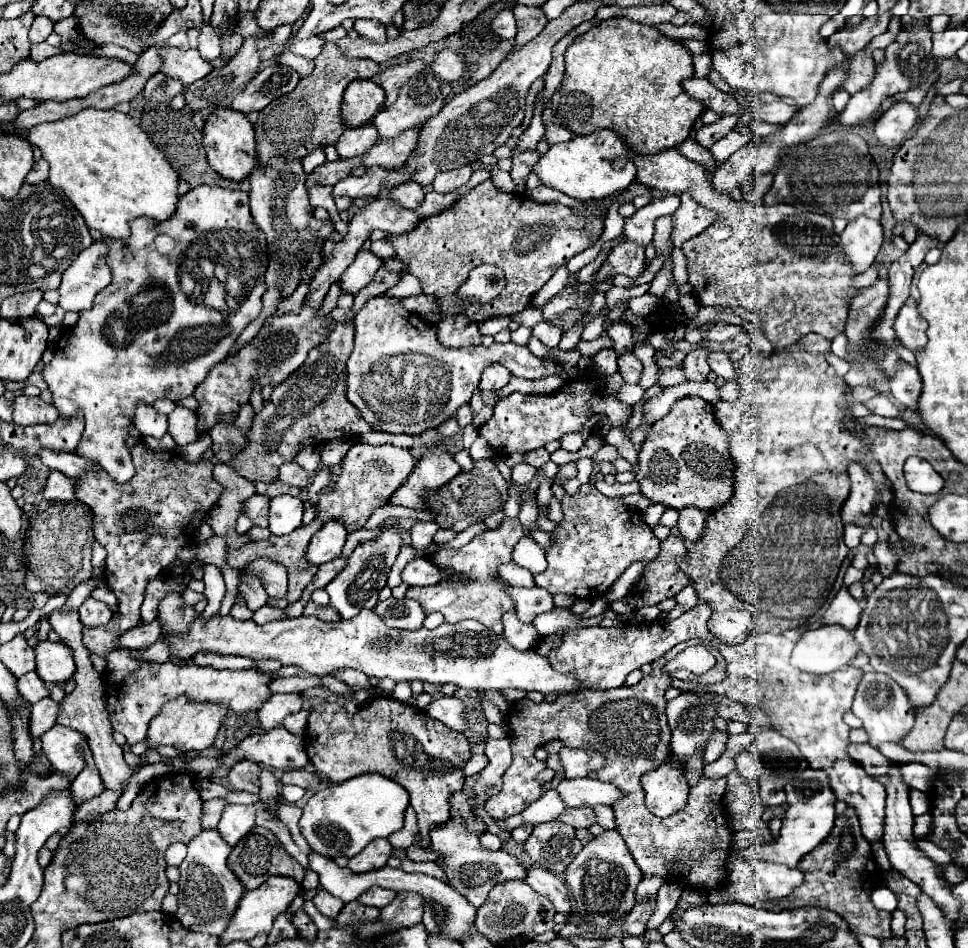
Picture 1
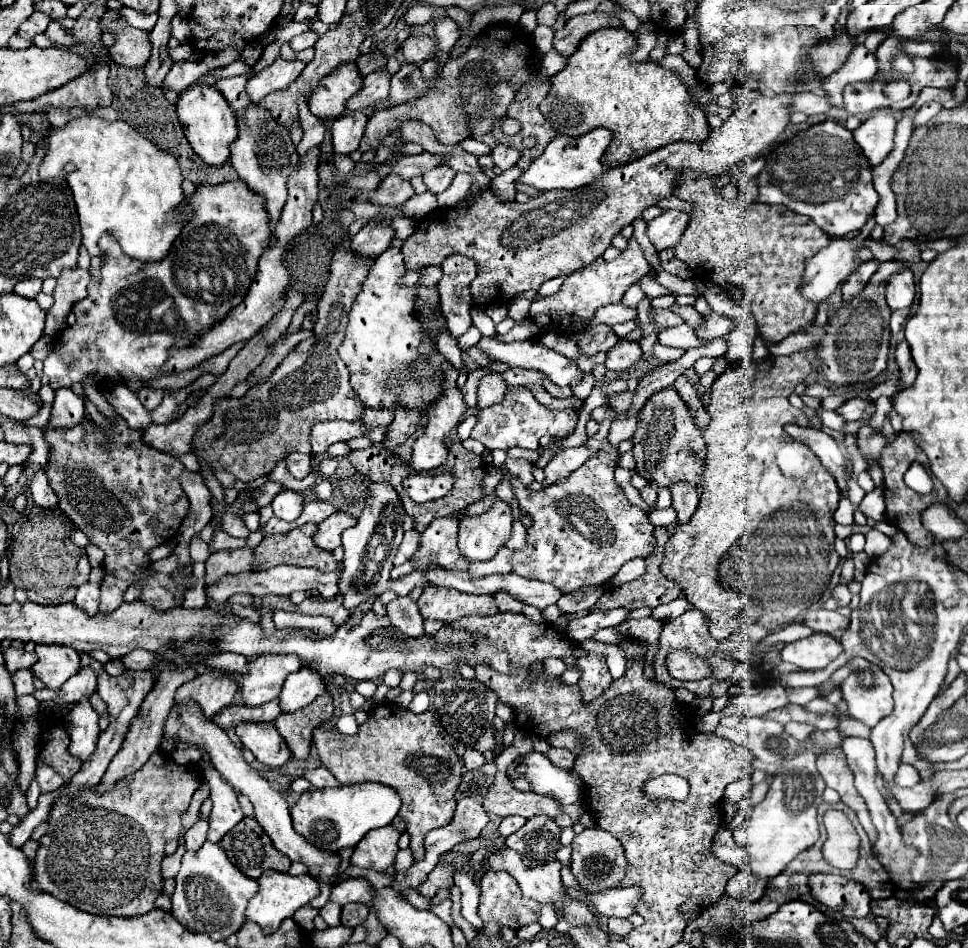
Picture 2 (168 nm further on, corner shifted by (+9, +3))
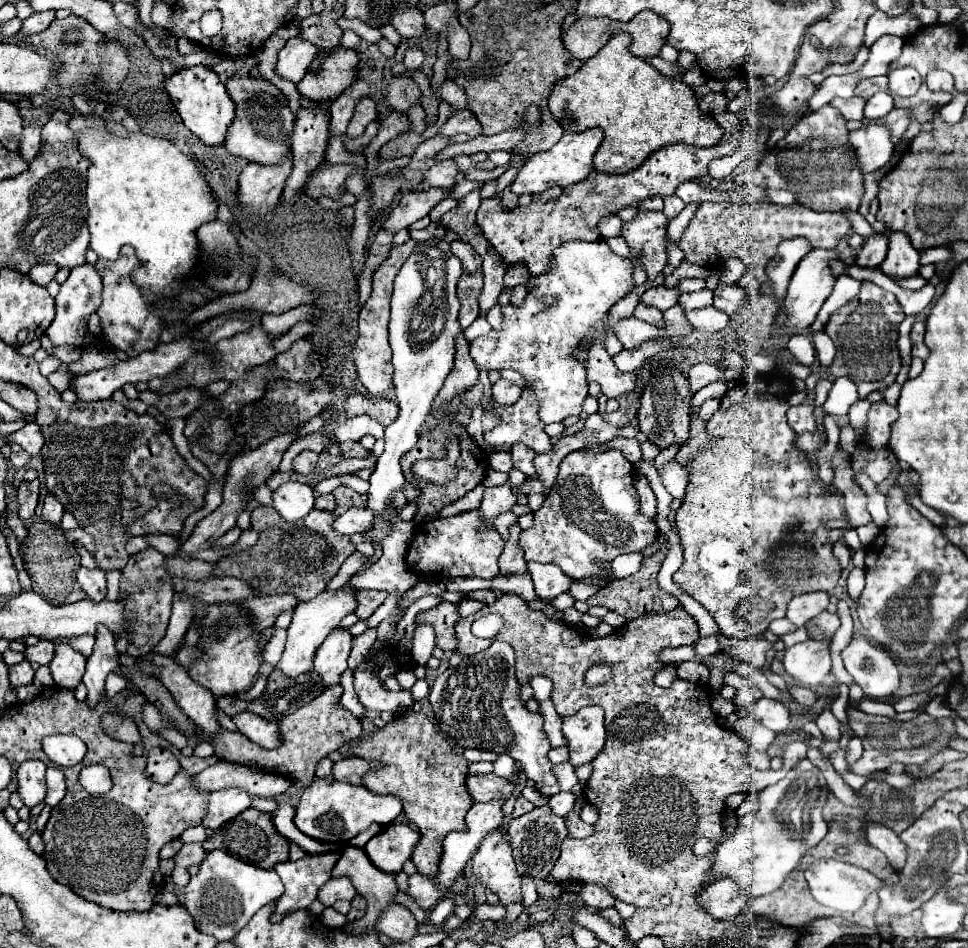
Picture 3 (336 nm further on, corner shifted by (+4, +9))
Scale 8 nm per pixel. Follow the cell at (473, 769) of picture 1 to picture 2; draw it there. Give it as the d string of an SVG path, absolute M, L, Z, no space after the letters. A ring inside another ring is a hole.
M465 750L465 754L463 754L463 764L465 764L465 768L467 770L475 770L475 768L481 768L483 764L485 764L485 758L483 758L483 754L481 752L477 752L477 750Z

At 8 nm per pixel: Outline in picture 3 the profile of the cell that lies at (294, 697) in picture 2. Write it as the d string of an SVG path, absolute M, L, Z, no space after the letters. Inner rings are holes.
M336 628L328 634L322 646L316 650L310 674L316 674L324 688L338 686L342 672L348 668L348 656L352 648L352 636L344 628Z

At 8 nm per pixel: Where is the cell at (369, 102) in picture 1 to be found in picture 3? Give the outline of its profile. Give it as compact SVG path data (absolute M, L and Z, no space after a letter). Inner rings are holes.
M334 48L330 56L320 60L318 58L308 66L306 76L296 84L298 92L316 104L332 102L340 92L344 92L352 82L358 78L358 62L360 56L356 50Z

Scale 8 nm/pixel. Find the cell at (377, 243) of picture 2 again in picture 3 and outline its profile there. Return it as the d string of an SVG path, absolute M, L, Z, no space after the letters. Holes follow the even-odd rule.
M430 188L430 190L420 190L420 192L406 192L406 194L402 196L400 204L398 204L396 208L392 208L392 210L390 210L390 214L388 214L388 218L380 224L380 230L388 232L388 234L396 234L398 230L410 228L410 224L412 224L412 222L416 222L416 220L424 218L424 216L430 212L430 208L432 208L432 206L436 206L440 200L444 200L444 198L446 198L446 194L448 194L450 190L452 190L452 188L448 188L448 190Z

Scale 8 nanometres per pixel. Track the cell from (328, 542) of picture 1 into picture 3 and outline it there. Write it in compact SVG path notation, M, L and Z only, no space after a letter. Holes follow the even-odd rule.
M350 508L344 514L336 516L334 520L334 530L342 536L364 532L370 526L372 526L372 512L368 508Z

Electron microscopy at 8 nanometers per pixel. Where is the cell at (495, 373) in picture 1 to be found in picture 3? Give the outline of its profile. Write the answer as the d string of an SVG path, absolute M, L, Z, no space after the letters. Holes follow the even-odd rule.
M502 378L492 386L492 398L502 406L514 404L520 398L520 392L522 392L520 386L516 386L516 384L508 382L508 380L502 380Z

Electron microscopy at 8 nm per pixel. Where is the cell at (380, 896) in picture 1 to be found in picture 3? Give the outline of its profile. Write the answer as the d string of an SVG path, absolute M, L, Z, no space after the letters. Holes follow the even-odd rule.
M330 878L318 892L318 900L324 906L332 906L336 900L352 900L356 896L356 888L348 878Z

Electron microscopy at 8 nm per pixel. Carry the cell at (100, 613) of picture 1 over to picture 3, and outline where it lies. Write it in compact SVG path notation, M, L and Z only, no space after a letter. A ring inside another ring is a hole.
M80 568L76 578L78 578L78 584L82 586L82 590L86 592L86 596L92 602L100 602L100 600L106 598L106 572L104 570Z

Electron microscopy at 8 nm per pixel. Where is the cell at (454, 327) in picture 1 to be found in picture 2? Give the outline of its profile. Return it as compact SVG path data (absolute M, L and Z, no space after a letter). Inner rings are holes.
M451 254L441 264L443 278L437 284L441 296L441 310L453 338L463 336L471 328L471 290L469 284L477 276L473 260Z

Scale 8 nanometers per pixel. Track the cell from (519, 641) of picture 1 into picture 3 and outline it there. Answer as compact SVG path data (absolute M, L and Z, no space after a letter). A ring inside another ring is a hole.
M512 526L510 528L510 540L506 542L506 548L498 560L500 564L500 576L512 576L512 574L526 574L526 564L524 564L524 556L522 550L518 546L518 534L520 534L520 526Z

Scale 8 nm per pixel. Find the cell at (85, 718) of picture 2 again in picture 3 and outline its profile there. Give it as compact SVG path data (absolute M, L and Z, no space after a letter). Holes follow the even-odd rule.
M100 626L98 634L96 634L96 646L94 646L94 654L88 658L86 664L86 672L84 672L84 686L88 690L86 702L90 704L90 708L96 708L98 702L104 696L104 680L110 672L118 672L120 664L118 664L118 652L114 648L114 636L108 628Z

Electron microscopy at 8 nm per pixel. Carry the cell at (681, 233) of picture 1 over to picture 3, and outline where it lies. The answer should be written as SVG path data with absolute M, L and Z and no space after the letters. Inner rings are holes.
M638 212L636 220L622 226L622 238L628 246L642 250L642 262L648 274L648 282L654 282L656 276L666 266L666 226L668 218L664 212Z

